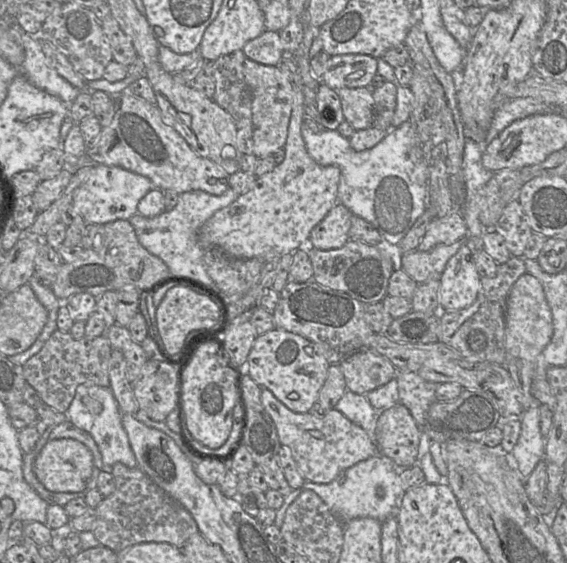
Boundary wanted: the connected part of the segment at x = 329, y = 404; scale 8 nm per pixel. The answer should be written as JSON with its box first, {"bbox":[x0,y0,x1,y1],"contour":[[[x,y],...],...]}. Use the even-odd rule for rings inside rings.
{"bbox":[309,364,347,415],"contour":[[[331,364],[318,398],[309,412],[314,415],[322,415],[335,409],[336,404],[346,391],[347,386],[340,365]]]}

